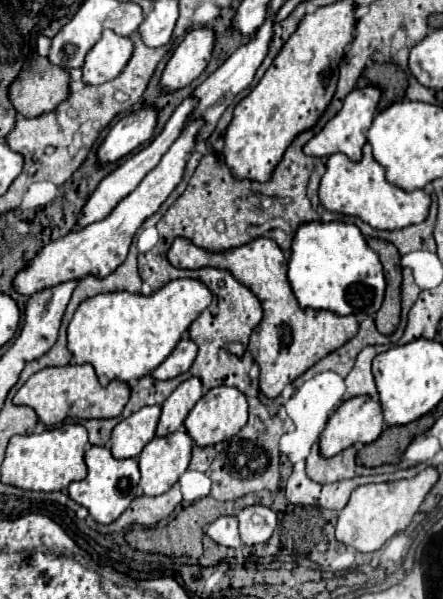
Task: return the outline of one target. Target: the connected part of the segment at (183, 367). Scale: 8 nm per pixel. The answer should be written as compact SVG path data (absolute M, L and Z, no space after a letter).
M190 338L188 340L180 340L178 346L174 348L174 352L152 372L152 376L156 380L176 378L178 374L188 372L188 368L192 366L196 354L198 354L198 346Z

